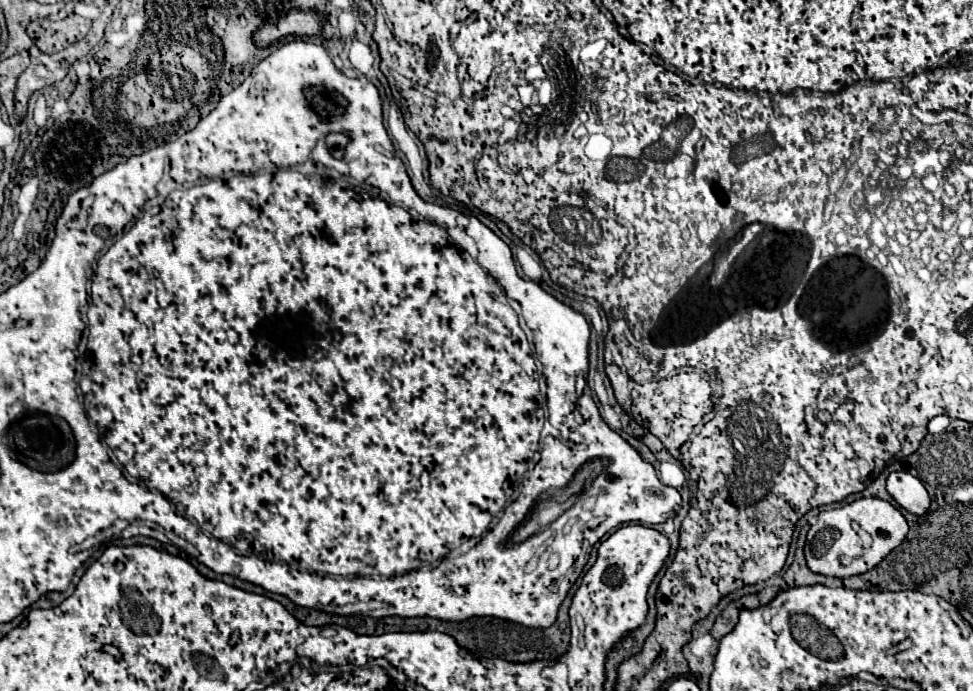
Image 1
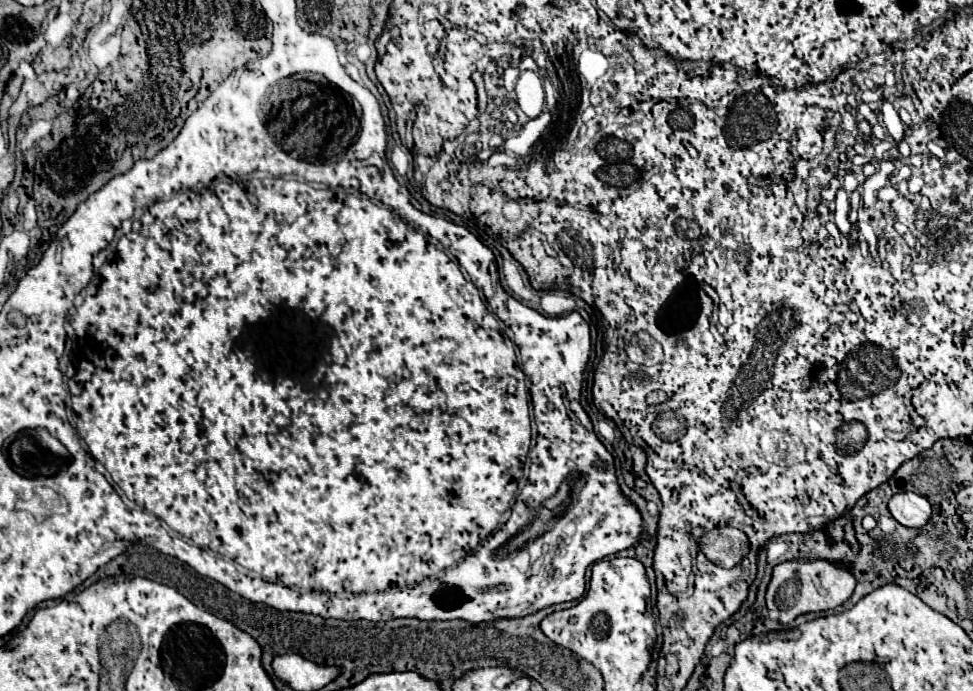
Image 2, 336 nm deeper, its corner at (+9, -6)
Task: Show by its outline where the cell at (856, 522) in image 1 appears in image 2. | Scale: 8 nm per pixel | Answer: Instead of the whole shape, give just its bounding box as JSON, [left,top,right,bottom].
[765,560,855,624]

